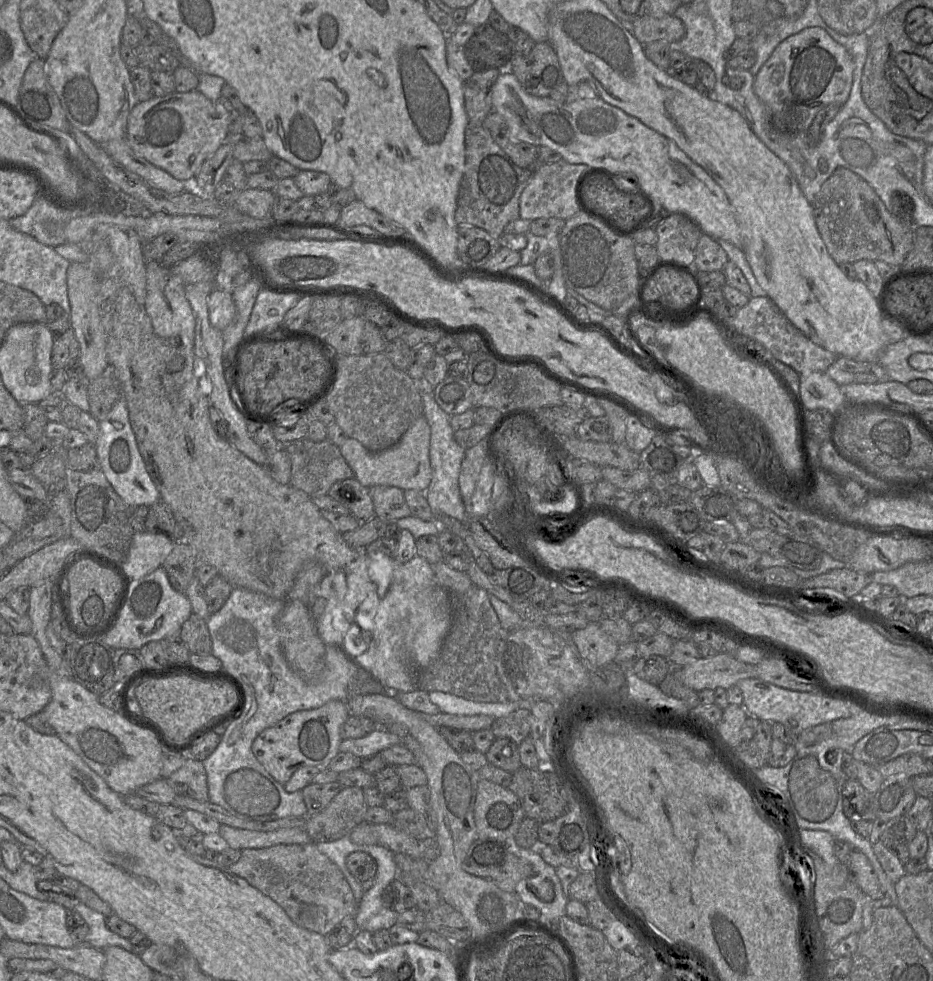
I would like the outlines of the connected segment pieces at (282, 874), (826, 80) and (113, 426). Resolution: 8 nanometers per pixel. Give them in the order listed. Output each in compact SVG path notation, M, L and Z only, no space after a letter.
M315 842L305 844L278 844L267 848L241 850L239 860L228 870L244 878L250 885L275 901L299 927L327 935L344 917L356 914L359 902L341 870L326 855L321 853Z
M806 28L786 38L761 67L753 84L755 94L769 112L770 137L774 140L791 140L799 134L807 134L821 109L828 105L843 106L852 88L853 71L854 62L849 52L822 28Z
M122 394L106 418L99 422L99 436L94 446L100 469L115 492L127 505L130 507L151 506L160 499L160 493L152 481L140 454L129 420L127 401Z

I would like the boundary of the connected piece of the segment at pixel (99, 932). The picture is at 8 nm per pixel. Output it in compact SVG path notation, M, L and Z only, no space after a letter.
M79 902L72 910L83 918L89 928L85 944L102 951L110 946L118 946L129 952L133 951L129 938L124 938L107 927L105 915L89 908L82 902Z

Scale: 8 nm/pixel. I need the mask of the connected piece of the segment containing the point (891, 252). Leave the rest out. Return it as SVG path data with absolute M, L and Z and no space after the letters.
M837 168L823 183L812 207L820 236L837 264L870 260L899 268L912 248L914 226L889 213L875 190L846 168Z

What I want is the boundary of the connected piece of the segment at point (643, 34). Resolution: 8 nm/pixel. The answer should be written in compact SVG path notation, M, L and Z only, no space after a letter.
M648 14L633 22L633 35L643 45L663 40L669 44L680 41L685 36L685 27L675 16L655 18Z

